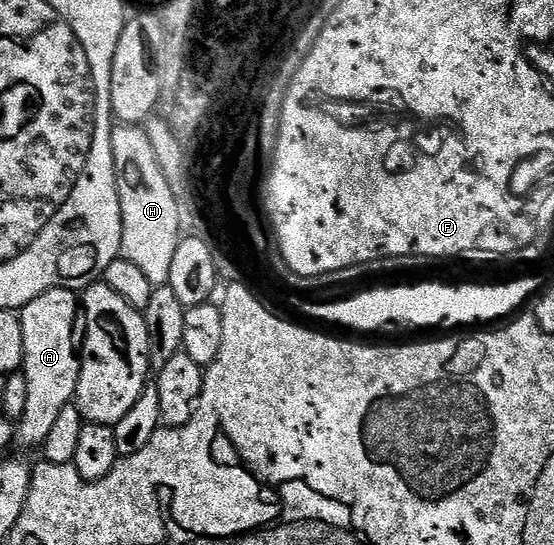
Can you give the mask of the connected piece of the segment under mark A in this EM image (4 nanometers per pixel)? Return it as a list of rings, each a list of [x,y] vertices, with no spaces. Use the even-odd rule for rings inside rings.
[[[54,288],[31,300],[21,311],[25,340],[25,386],[29,395],[25,398],[25,411],[16,423],[16,445],[25,450],[44,447],[59,412],[76,399],[81,375],[79,353],[79,298],[69,288]]]

